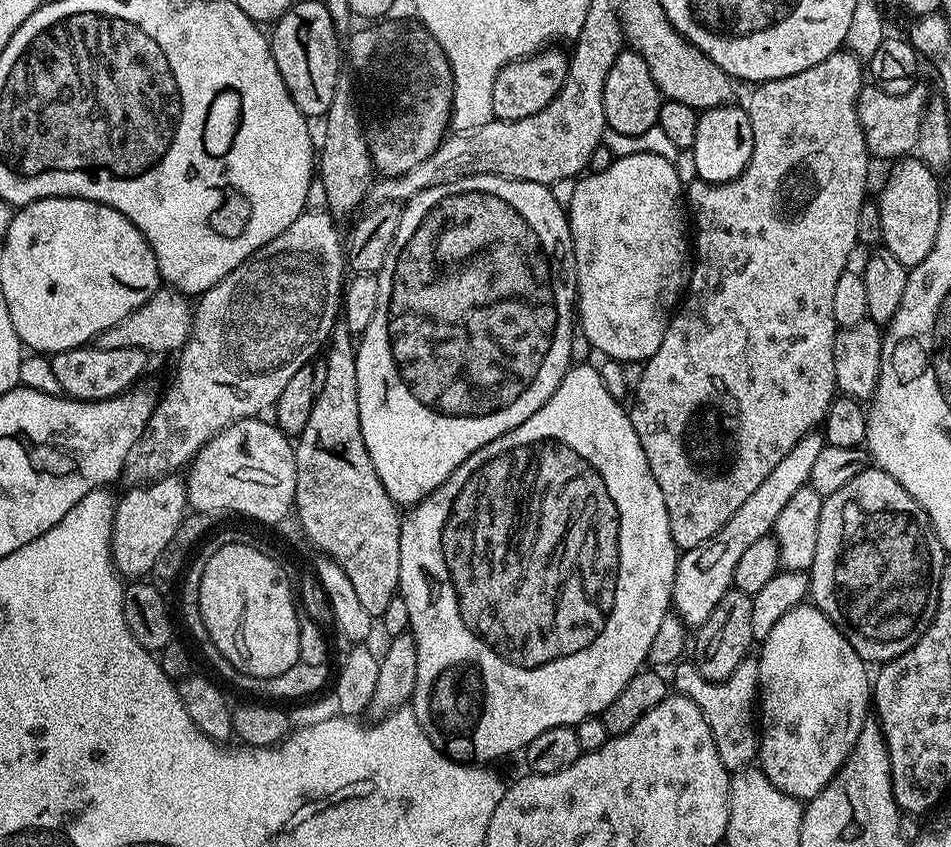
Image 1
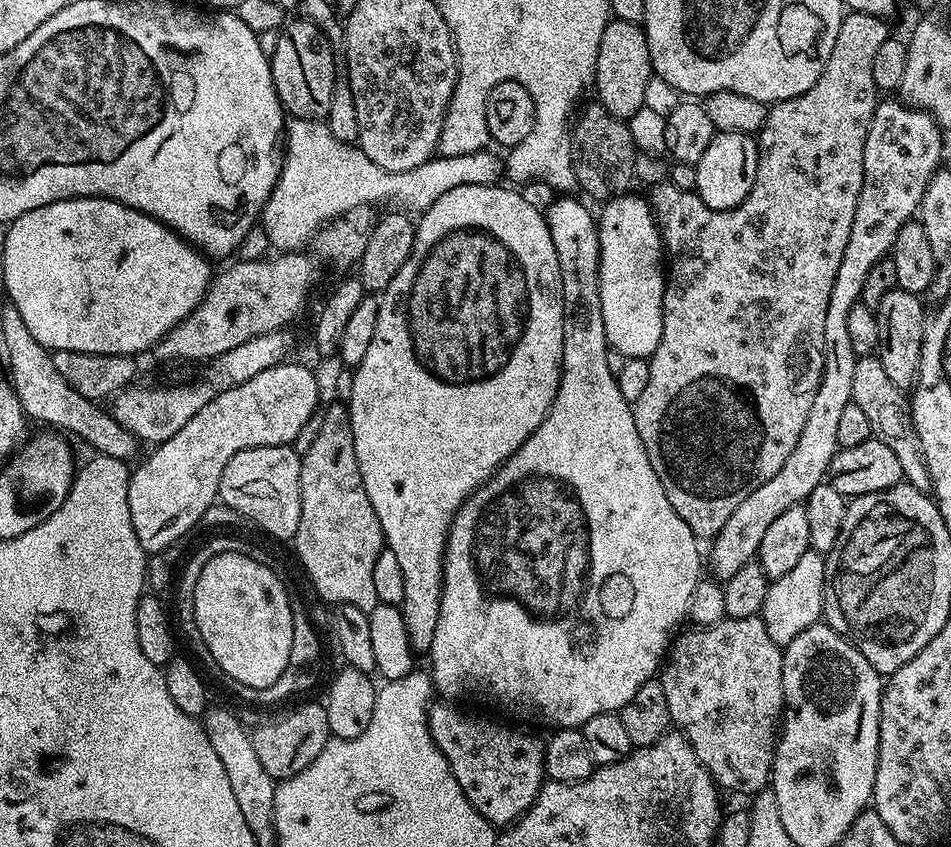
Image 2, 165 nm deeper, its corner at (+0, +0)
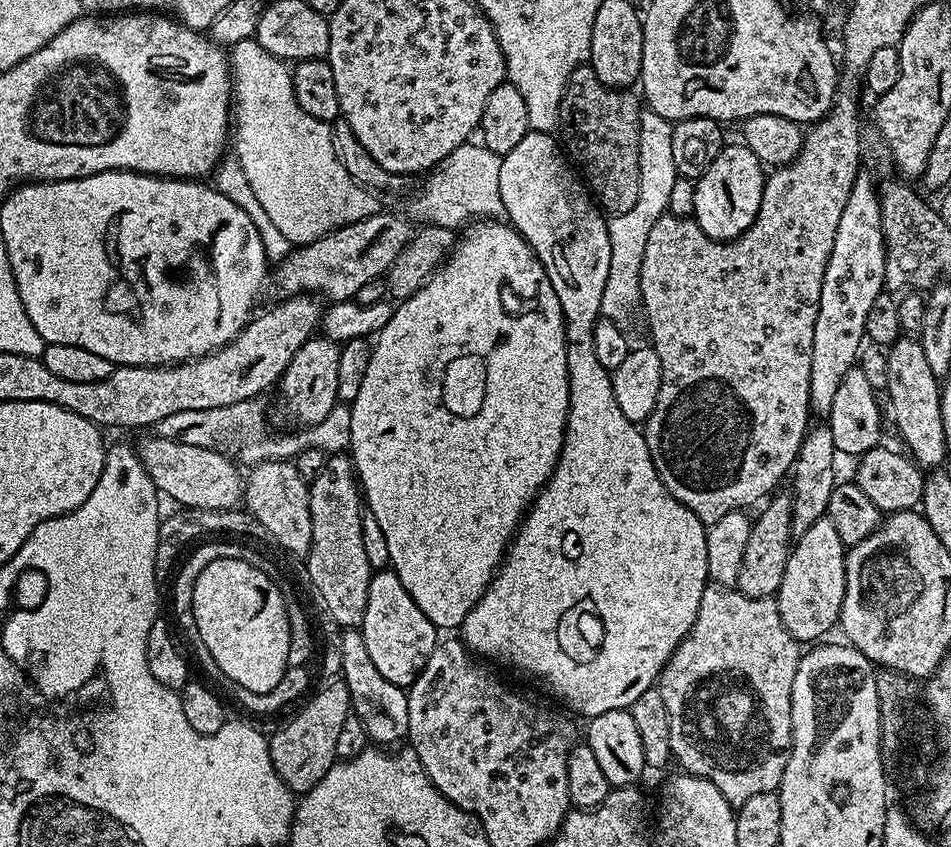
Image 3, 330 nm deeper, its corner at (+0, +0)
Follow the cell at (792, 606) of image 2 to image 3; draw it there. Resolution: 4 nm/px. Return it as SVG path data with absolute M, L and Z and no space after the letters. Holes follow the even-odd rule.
M825 514L821 520L814 522L806 534L795 537L792 545L792 552L788 555L786 562L786 574L782 574L782 586L778 586L774 597L778 606L778 614L782 618L782 626L798 642L820 642L833 627L839 625L842 614L842 598L846 594L846 558L848 553L842 538L838 538L838 529L834 522Z

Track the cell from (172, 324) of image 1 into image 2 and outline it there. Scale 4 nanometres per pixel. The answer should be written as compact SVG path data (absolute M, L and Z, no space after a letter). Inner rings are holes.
M284 250L279 254L269 255L261 260L244 261L237 259L236 264L229 266L225 272L217 271L213 275L208 292L194 311L182 322L167 329L156 341L154 355L160 360L200 360L207 362L218 354L226 354L226 350L234 350L242 346L242 342L250 342L250 338L258 338L262 334L270 334L279 328L288 328L291 320L304 308L308 295L316 288L320 280L320 268L300 250Z

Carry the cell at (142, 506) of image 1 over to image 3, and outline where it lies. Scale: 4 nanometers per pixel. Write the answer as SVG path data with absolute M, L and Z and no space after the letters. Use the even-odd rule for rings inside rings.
M323 334L313 335L294 354L290 366L280 377L278 391L284 408L292 420L297 420L300 426L311 426L322 422L326 414L337 404L338 394L338 358L340 357L340 344L328 339Z

